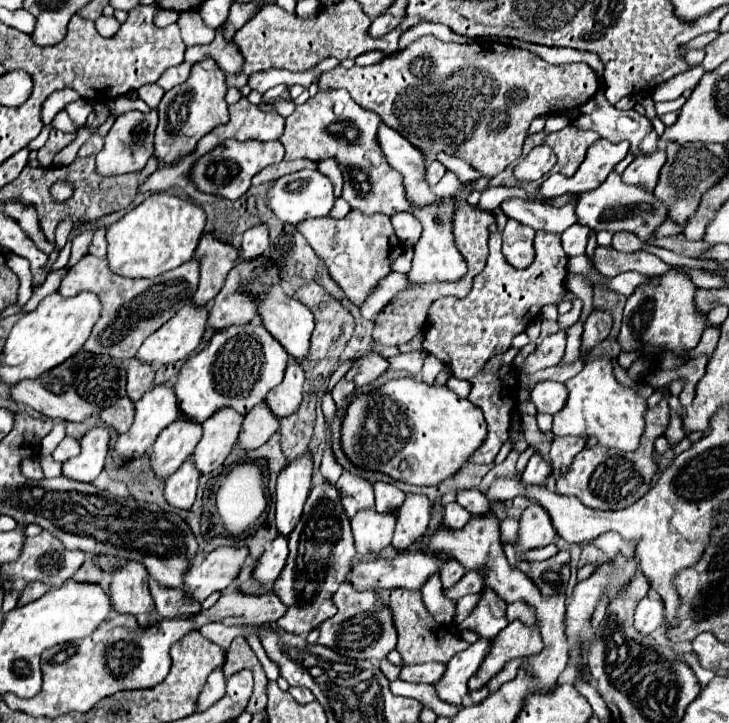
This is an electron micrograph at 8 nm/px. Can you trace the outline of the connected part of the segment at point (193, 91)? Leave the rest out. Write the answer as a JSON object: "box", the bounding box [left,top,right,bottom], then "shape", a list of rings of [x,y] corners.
{"box":[154,59,228,165],"shape":[[[212,59],[196,63],[186,83],[164,93],[158,105],[160,121],[154,137],[154,157],[158,159],[160,165],[174,165],[182,157],[194,153],[198,141],[204,135],[208,135],[210,131],[228,121],[228,105],[224,101],[224,95],[226,95],[224,71]]]}

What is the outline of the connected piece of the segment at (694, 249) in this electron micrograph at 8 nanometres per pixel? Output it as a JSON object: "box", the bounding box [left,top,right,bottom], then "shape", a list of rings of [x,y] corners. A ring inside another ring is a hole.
{"box":[578,171,708,257],"shape":[[[612,171],[608,175],[608,179],[594,191],[582,193],[580,201],[578,201],[578,221],[594,231],[610,231],[610,233],[618,233],[618,231],[630,231],[634,235],[638,235],[638,239],[656,245],[656,247],[664,247],[668,251],[674,251],[678,255],[684,257],[698,257],[700,253],[704,253],[708,247],[702,241],[686,241],[684,237],[654,237],[654,231],[658,225],[662,225],[668,219],[668,209],[666,205],[656,199],[656,195],[652,191],[648,191],[642,185],[626,185],[620,177],[620,173]]]}

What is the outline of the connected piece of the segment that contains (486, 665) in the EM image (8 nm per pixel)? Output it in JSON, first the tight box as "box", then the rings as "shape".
{"box":[468,621,542,691],"shape":[[[520,621],[508,623],[490,643],[490,651],[486,653],[482,665],[470,677],[468,681],[468,691],[480,689],[486,685],[510,659],[516,657],[530,657],[542,651],[542,639],[538,635],[538,625],[526,627]]]}

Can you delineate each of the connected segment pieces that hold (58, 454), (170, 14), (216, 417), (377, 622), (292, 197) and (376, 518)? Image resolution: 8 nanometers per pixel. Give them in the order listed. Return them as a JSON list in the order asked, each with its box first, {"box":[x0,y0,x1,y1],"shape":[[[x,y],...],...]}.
[{"box":[52,437,74,463],"shape":[[[64,437],[64,439],[60,441],[60,445],[56,447],[56,451],[52,453],[52,457],[54,457],[58,463],[66,461],[68,455],[70,455],[70,457],[74,455],[74,439],[72,439],[72,437]]]},{"box":[154,9,178,27],"shape":[[[158,9],[158,13],[154,15],[154,23],[158,23],[158,27],[168,27],[170,23],[176,23],[176,21],[178,21],[178,13],[174,11]]]},{"box":[192,411,242,475],"shape":[[[216,411],[210,419],[202,423],[202,441],[196,445],[192,459],[200,475],[206,475],[220,467],[228,453],[232,451],[238,431],[242,425],[242,415],[236,411]]]},{"box":[318,583,396,661],"shape":[[[342,583],[342,587],[334,595],[334,603],[338,607],[338,615],[334,619],[328,619],[320,627],[318,645],[328,649],[366,649],[366,657],[372,657],[376,661],[384,659],[394,647],[396,647],[396,627],[392,619],[390,607],[374,595],[372,591],[354,591],[350,583]]]},{"box":[266,169,334,225],"shape":[[[302,169],[276,179],[266,193],[266,205],[282,223],[290,223],[290,225],[298,225],[310,217],[326,217],[334,205],[332,183],[320,171]]]},{"box":[350,509,396,557],"shape":[[[366,509],[366,511],[360,511],[358,515],[354,515],[354,519],[350,523],[352,523],[352,533],[354,533],[358,555],[376,557],[384,547],[390,545],[396,515],[394,513],[378,515],[374,509]]]}]

